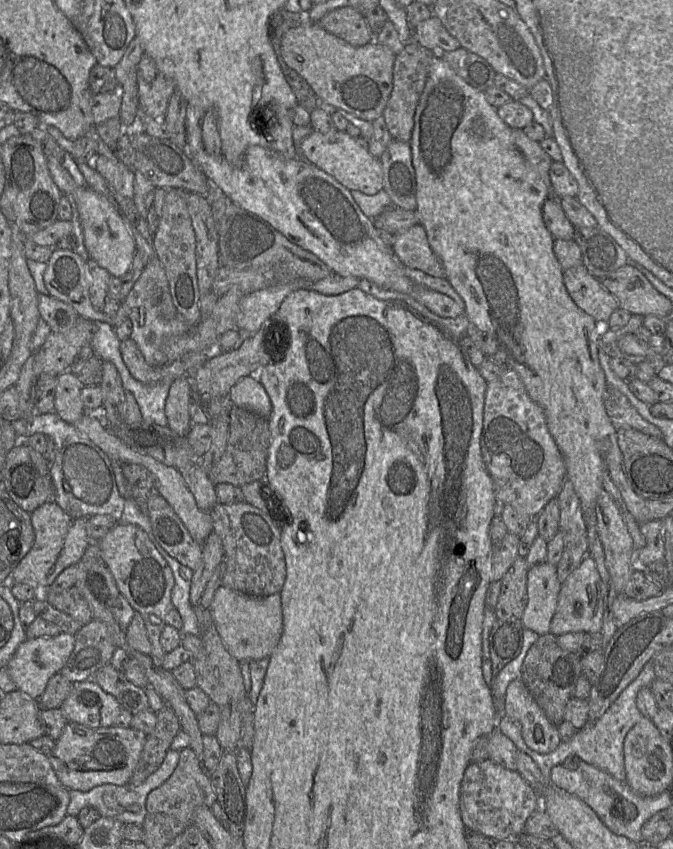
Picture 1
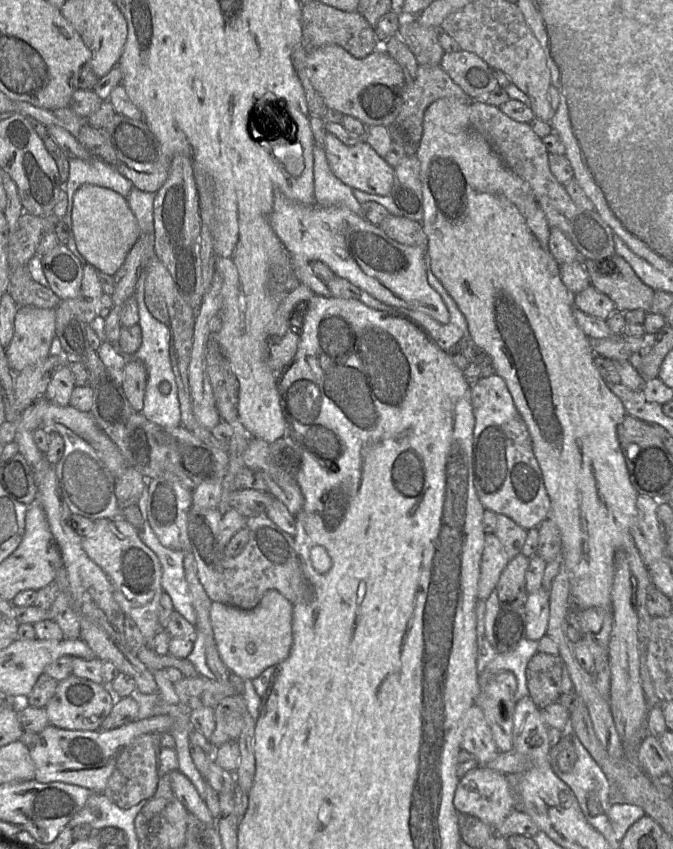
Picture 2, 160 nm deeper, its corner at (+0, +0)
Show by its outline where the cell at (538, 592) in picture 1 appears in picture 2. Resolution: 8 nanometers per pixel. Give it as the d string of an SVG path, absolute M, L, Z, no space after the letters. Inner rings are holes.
M543 587L529 593L525 602L525 637L539 641L547 634L550 614L550 592Z

